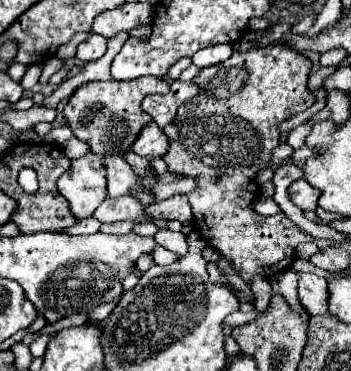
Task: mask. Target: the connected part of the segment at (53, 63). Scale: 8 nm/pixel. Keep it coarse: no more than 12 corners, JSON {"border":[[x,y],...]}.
{"border":[[56,55],[44,63],[40,83],[48,79],[64,65]]}

